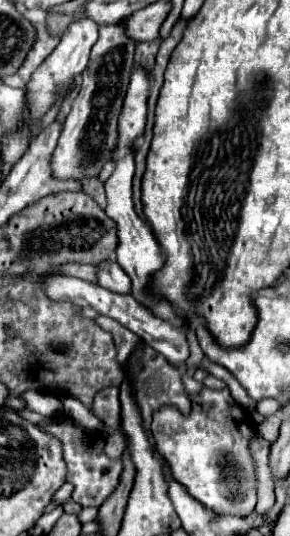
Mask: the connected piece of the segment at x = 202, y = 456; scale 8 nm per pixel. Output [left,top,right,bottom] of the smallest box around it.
[152,389,256,517]

